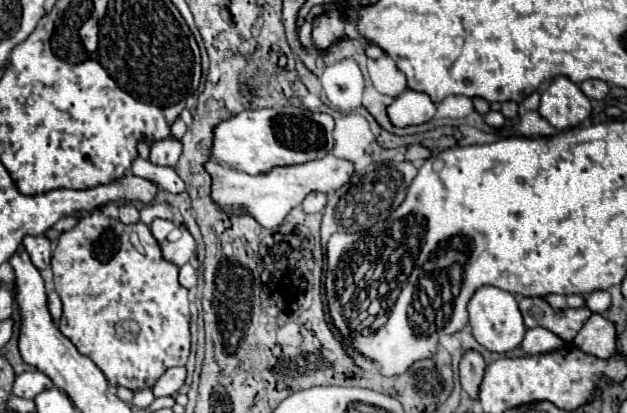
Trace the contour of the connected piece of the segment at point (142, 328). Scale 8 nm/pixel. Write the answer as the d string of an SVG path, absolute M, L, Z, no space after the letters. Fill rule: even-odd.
M94 210L90 218L82 218L74 230L68 230L58 238L52 256L52 272L56 292L64 306L58 330L80 354L88 356L104 372L112 388L124 386L132 392L152 388L168 368L186 364L190 356L188 290L178 282L178 266L164 260L160 244L146 224L138 222L126 226L118 218ZM132 234L138 236L138 246L134 246Z

